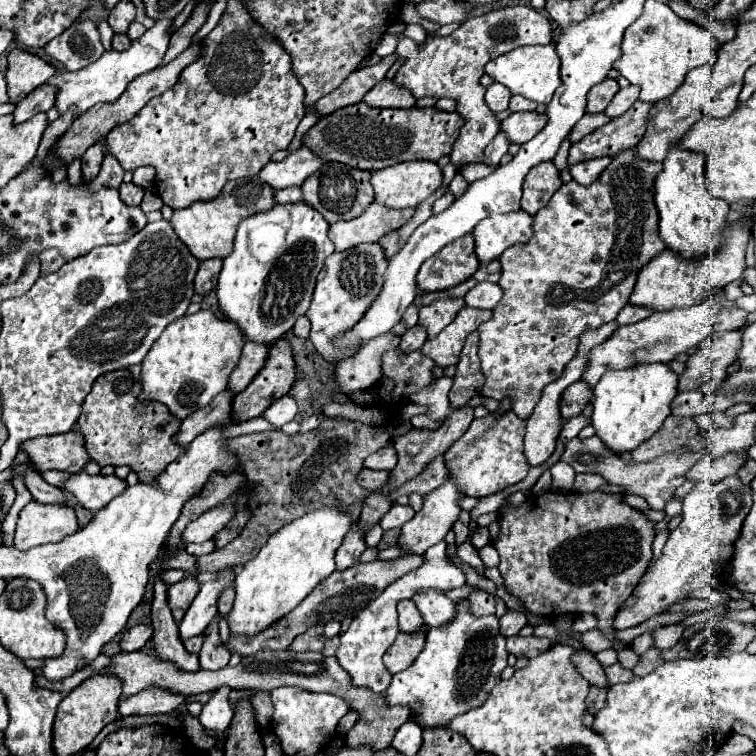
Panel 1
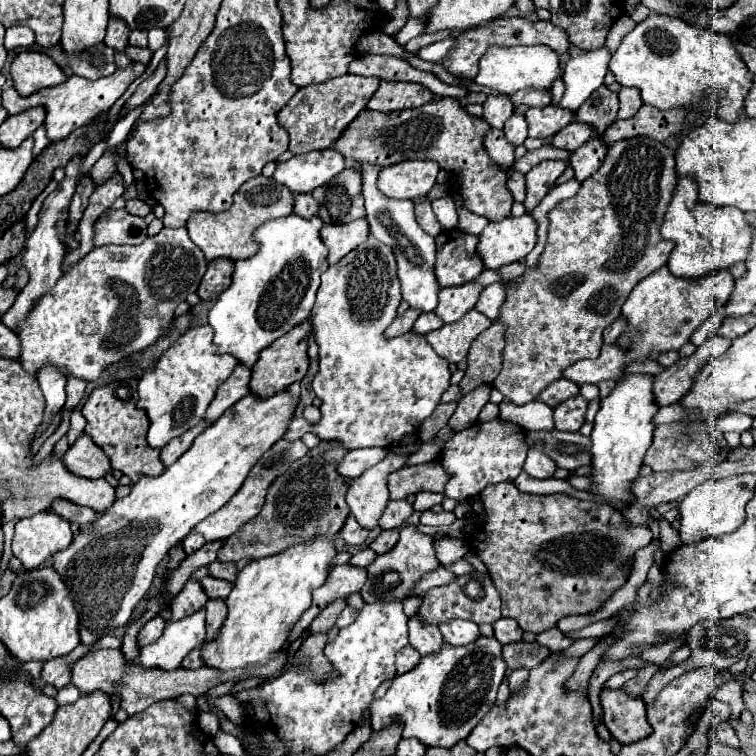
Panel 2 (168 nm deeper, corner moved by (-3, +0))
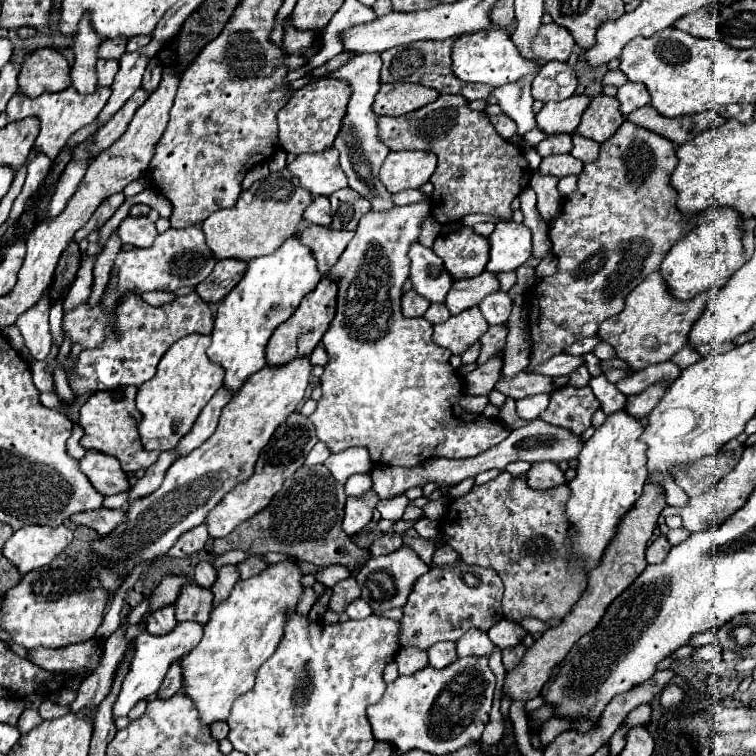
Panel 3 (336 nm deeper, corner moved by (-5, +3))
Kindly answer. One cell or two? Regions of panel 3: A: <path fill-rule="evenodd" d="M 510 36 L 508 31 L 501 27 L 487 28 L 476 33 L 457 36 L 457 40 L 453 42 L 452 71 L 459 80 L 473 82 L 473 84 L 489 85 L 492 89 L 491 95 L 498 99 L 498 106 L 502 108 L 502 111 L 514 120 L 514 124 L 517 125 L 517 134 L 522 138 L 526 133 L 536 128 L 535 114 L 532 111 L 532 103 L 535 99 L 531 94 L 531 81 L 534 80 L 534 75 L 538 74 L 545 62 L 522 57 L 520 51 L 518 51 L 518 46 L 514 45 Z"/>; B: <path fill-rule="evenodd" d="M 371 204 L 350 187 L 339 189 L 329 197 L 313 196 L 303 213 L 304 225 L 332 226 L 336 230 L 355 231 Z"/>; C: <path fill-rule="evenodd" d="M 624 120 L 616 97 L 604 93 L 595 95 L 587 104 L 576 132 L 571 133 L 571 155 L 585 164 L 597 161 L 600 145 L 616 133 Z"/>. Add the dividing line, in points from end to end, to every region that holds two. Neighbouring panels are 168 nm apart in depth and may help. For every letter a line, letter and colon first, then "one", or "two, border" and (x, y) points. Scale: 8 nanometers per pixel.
A: two, border (533, 75), (523, 76), (512, 83), (502, 84), (492, 89)
B: two, border (329, 197), (330, 211), (331, 225)
C: two, border (576, 132), (592, 138), (600, 144)

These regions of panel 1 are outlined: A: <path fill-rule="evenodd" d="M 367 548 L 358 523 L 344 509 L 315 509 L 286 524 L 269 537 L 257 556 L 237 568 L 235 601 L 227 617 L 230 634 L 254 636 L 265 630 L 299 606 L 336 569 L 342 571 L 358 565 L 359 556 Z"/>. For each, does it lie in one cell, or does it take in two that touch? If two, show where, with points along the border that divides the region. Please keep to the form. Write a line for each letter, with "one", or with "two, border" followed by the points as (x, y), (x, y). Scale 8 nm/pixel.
A: two, border (356, 523), (344, 536), (336, 549), (334, 556), (336, 568)

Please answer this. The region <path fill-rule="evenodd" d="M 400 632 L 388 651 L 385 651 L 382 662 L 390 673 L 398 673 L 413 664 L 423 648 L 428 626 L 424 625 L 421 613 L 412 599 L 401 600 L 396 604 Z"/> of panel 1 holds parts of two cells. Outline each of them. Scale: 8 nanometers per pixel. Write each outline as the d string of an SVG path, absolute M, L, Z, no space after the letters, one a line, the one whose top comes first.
M412 599L401 600L396 609L400 631L419 634L424 629L424 620Z
M428 626L419 634L410 634L410 632L398 632L396 640L393 641L388 651L385 651L382 662L390 673L398 673L405 670L413 664L418 658L423 648L425 648L425 639Z

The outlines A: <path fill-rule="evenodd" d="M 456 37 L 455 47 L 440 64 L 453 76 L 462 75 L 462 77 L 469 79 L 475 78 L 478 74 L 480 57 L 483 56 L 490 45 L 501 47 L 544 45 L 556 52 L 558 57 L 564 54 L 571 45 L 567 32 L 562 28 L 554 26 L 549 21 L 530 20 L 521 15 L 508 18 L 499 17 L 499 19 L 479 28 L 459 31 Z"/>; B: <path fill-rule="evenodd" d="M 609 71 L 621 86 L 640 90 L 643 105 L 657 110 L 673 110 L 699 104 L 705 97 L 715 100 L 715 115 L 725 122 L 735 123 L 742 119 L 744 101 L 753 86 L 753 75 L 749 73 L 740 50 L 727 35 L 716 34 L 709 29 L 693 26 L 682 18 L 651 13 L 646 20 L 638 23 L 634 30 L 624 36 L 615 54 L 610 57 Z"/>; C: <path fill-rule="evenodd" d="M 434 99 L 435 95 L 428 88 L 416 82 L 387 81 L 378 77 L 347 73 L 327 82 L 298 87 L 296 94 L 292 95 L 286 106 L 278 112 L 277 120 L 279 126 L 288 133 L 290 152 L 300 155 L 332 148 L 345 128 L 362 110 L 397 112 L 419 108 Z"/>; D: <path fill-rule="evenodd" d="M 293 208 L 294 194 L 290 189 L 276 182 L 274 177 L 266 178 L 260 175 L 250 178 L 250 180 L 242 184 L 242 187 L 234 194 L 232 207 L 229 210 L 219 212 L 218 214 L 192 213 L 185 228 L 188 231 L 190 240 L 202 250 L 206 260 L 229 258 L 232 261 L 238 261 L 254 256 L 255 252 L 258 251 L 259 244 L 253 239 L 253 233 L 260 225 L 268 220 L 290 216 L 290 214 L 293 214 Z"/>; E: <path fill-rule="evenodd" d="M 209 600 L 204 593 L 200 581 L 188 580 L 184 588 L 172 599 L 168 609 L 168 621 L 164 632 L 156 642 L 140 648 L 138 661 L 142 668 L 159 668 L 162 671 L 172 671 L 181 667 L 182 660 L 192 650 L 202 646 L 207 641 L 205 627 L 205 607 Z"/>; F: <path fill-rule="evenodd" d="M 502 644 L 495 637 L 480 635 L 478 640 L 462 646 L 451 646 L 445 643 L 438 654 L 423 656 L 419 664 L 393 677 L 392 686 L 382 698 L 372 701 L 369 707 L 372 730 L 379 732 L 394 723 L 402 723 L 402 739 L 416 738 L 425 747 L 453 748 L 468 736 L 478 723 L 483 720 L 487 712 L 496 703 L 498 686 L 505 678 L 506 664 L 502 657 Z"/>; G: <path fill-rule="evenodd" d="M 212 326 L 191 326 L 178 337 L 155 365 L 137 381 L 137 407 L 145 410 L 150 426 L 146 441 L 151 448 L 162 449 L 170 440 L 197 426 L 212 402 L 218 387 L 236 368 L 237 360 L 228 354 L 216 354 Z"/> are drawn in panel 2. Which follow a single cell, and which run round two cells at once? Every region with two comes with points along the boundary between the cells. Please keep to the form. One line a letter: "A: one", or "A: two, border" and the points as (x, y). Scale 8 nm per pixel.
A: one
B: one
C: two, border (381, 80), (365, 105), (366, 108)
D: one
E: two, border (204, 609), (198, 609), (179, 620), (168, 620)
F: one
G: one

